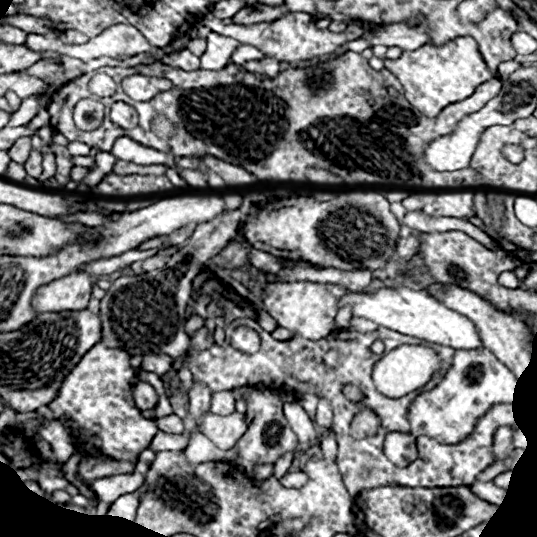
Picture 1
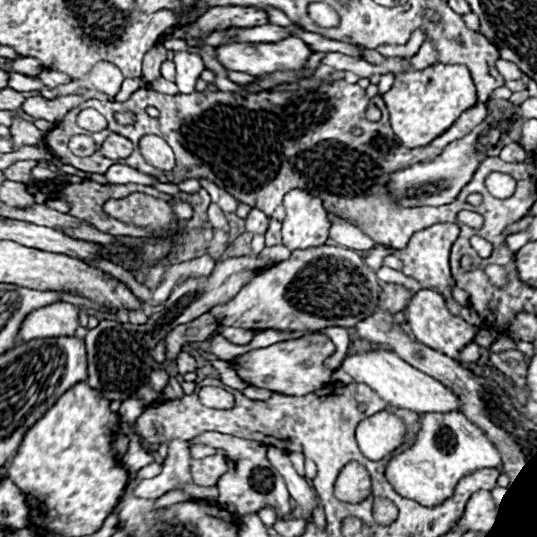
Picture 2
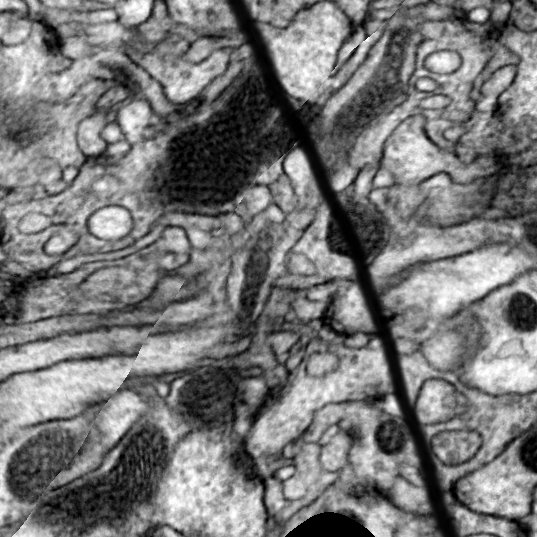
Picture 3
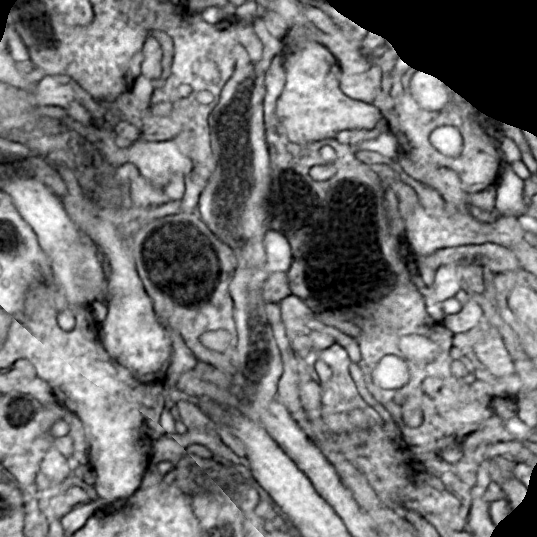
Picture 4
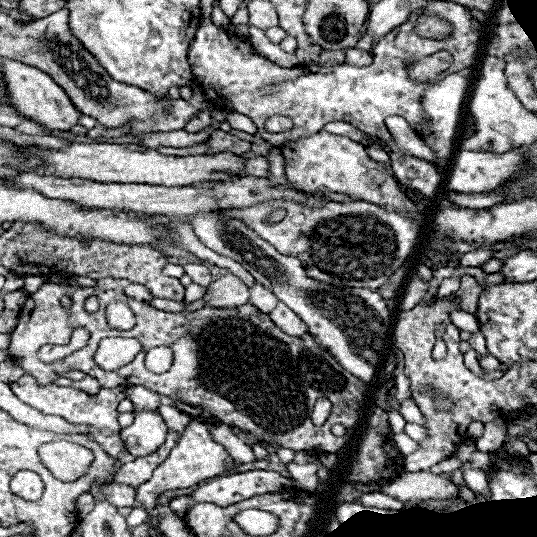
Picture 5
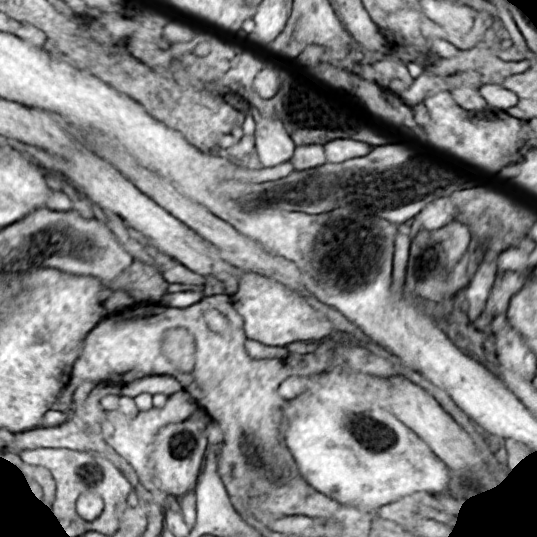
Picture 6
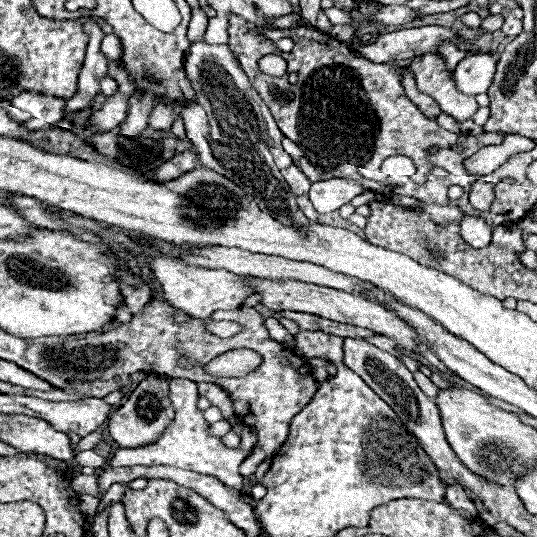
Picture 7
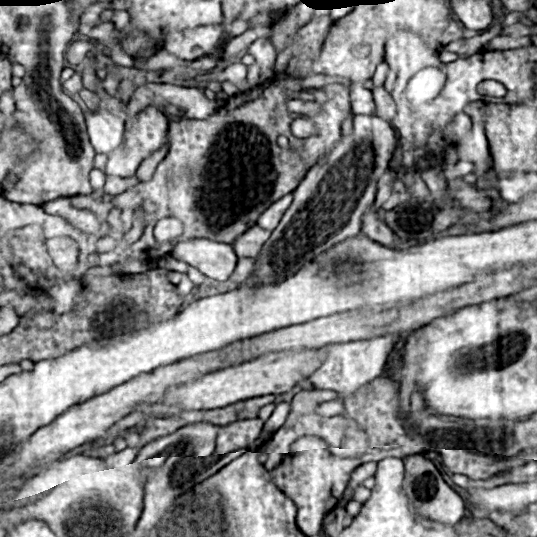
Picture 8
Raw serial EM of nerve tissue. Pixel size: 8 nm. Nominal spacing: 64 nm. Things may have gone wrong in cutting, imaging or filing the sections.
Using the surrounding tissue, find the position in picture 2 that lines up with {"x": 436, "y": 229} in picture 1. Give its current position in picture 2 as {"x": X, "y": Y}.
{"x": 409, "y": 289}

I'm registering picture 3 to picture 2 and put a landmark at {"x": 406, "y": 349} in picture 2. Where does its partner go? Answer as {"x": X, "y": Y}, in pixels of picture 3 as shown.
{"x": 437, "y": 246}

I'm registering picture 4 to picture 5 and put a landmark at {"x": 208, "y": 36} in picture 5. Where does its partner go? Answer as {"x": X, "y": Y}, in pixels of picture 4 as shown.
{"x": 108, "y": 488}

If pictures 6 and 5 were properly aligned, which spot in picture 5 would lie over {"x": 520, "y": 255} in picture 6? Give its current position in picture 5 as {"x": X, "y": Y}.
{"x": 464, "y": 323}

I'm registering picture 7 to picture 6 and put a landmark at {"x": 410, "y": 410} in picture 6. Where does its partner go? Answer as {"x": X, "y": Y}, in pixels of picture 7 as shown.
{"x": 21, "y": 231}

